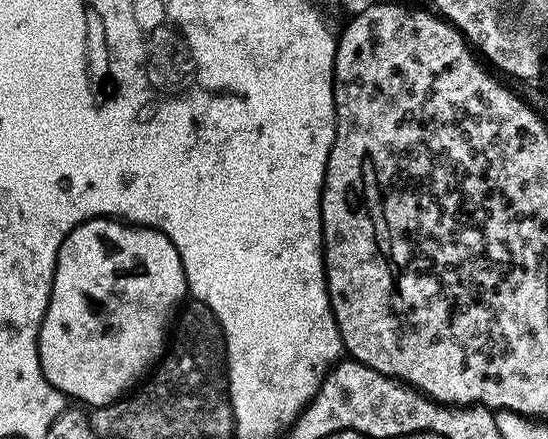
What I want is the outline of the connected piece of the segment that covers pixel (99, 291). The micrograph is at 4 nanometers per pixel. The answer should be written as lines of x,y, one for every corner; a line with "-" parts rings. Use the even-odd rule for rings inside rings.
92,219
79,225
79,229
75,229
71,233
71,237
67,237
67,241
63,241
63,249
59,249
59,261
55,269
51,301
47,309
47,317
41,326
41,368
47,381
51,381
51,385
55,389
59,389
70,400
78,399
79,402
86,403
86,405
81,405
89,409
109,407
113,403
120,403
160,364
166,354
167,340
170,338
171,328
178,318
179,308
186,302
188,295
189,282
183,269
181,251
175,249
175,245
163,233
153,231
149,227
130,225
115,219

